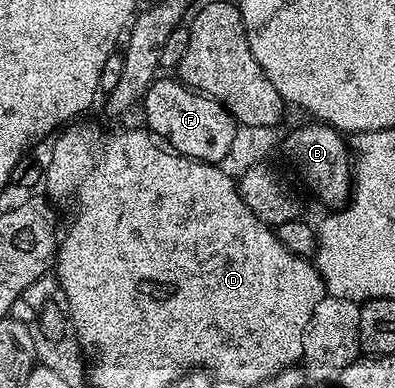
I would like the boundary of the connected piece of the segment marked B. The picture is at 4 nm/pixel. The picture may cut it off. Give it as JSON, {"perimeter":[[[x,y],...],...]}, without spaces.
{"perimeter":[[[310,123],[295,129],[287,138],[281,141],[281,152],[291,160],[293,168],[299,172],[299,177],[319,196],[328,210],[343,208],[351,199],[353,184],[353,165],[349,160],[349,145],[344,134],[329,125]]]}

